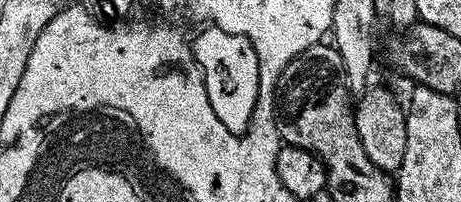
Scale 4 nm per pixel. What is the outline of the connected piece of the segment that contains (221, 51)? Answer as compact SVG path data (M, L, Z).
M208 25L205 28L205 31L194 39L192 54L195 55L196 64L204 74L206 93L210 97L210 109L214 109L214 117L218 117L218 121L228 123L230 119L228 115L236 111L235 105L228 103L232 99L232 91L244 90L248 103L242 104L237 109L236 115L240 119L247 120L254 113L260 92L260 77L257 74L260 70L258 53L245 35L235 35L233 31L224 31L215 25Z

